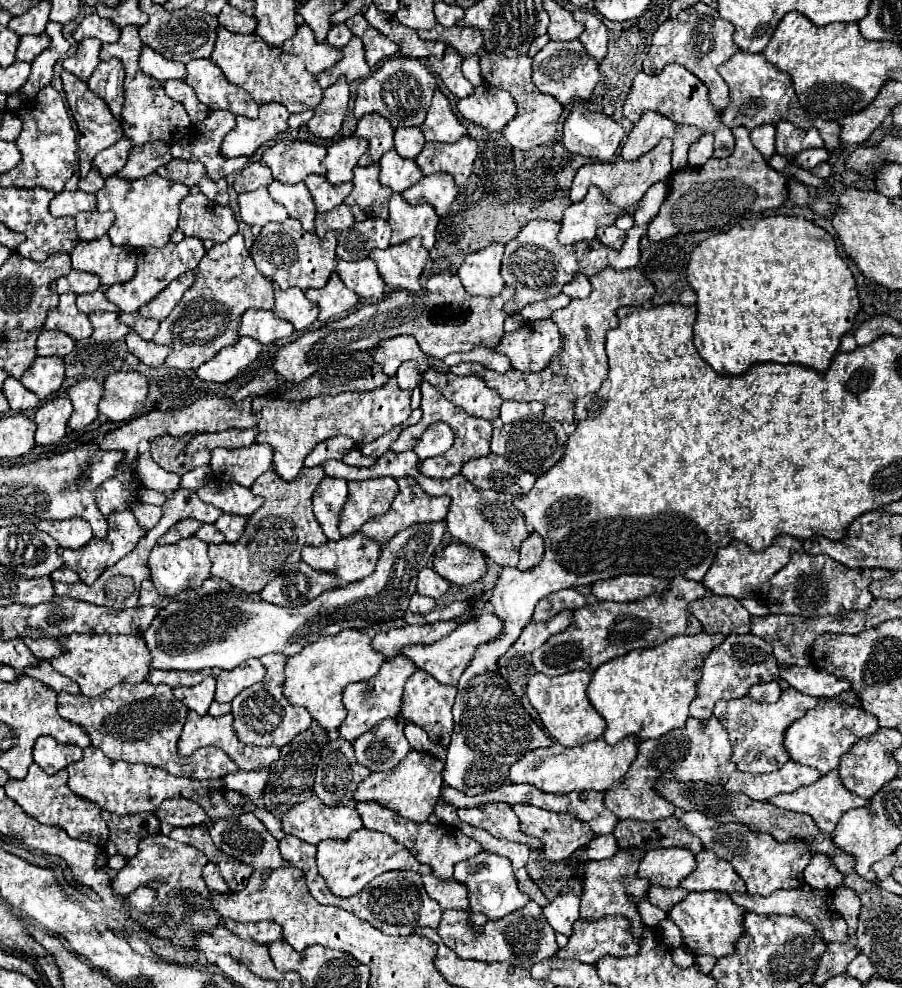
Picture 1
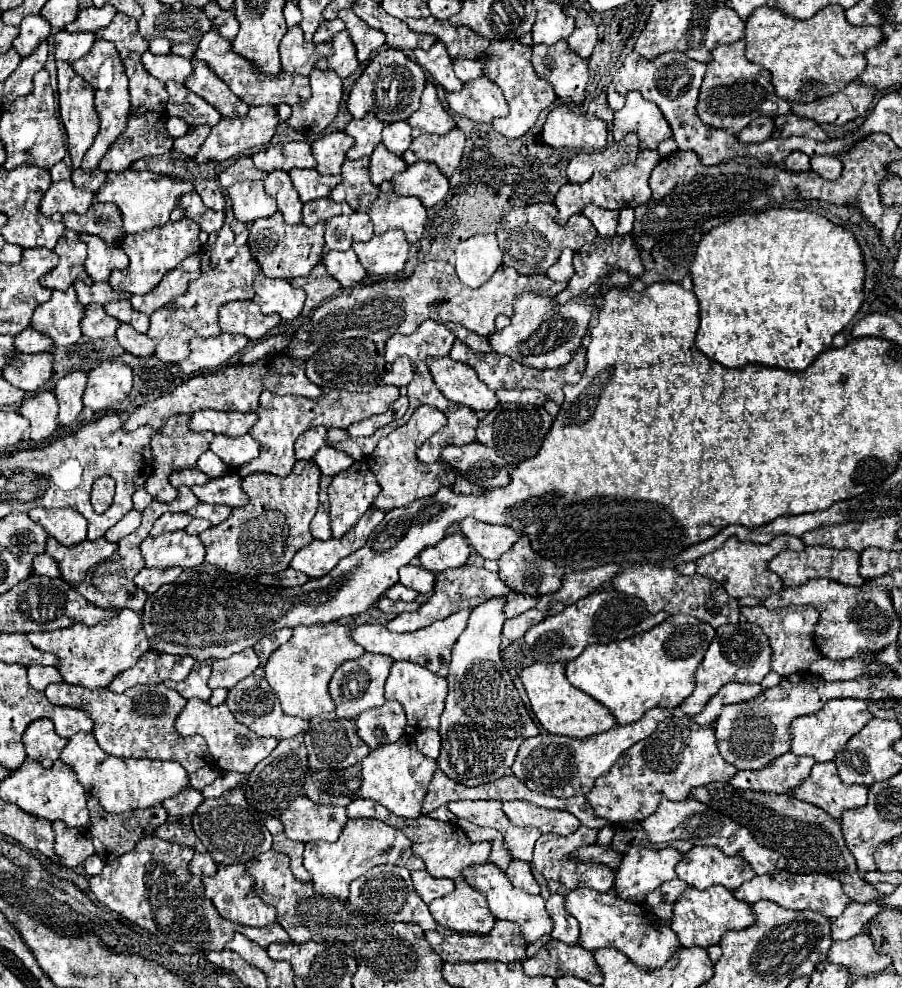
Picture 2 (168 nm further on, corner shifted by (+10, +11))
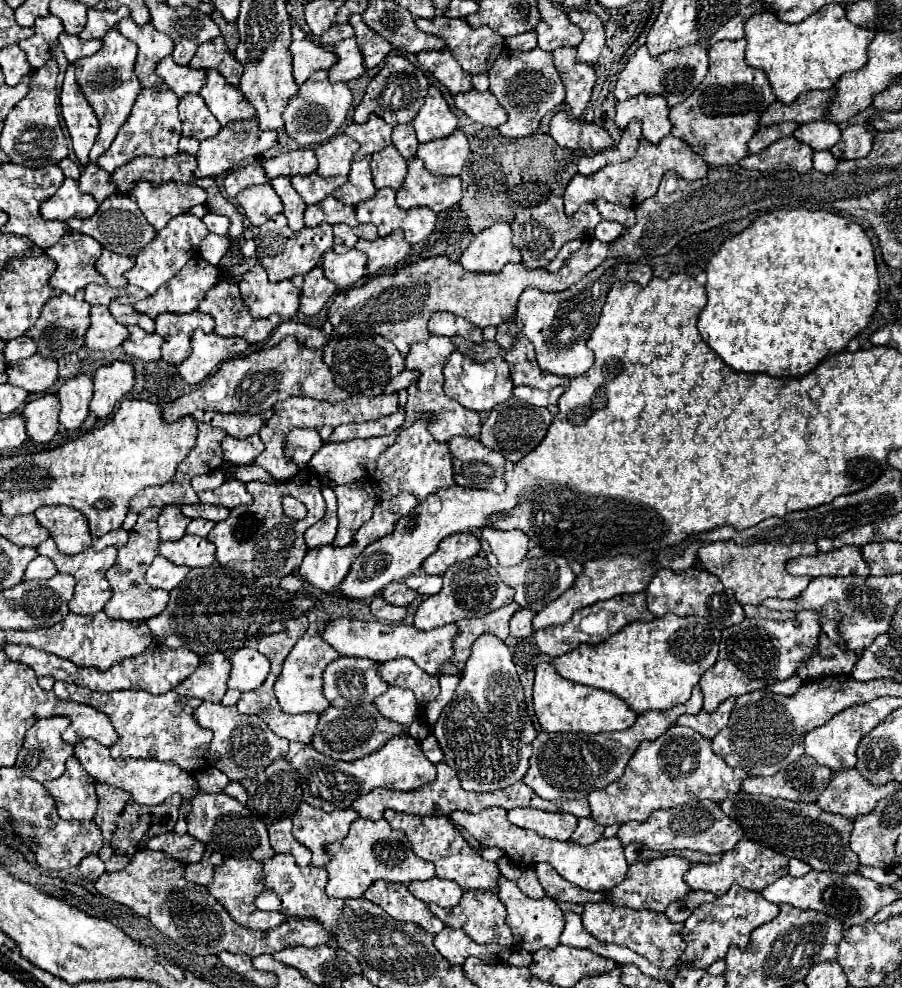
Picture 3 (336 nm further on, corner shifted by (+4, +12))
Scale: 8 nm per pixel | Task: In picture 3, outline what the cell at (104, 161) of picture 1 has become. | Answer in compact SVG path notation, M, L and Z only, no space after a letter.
M114 28L104 36L102 50L98 50L94 56L80 58L80 60L74 62L76 82L78 82L82 94L88 98L88 104L92 106L92 110L96 112L96 116L100 120L100 134L98 134L98 138L96 138L92 150L90 150L90 162L96 162L104 154L104 150L112 144L120 126L126 122L126 114L132 110L136 96L142 90L142 86L140 86L140 82L134 74L136 52L138 52L138 46L132 40L124 38Z

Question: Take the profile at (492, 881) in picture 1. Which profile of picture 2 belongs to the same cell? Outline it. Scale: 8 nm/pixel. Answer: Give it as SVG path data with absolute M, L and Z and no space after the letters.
M486 861L486 863L480 863L480 865L470 865L470 867L466 867L462 871L462 875L464 875L464 881L472 889L476 889L476 891L486 895L488 907L490 907L494 917L510 919L510 921L516 921L520 925L522 935L526 937L528 943L534 943L538 937L542 937L542 935L552 931L552 919L550 919L550 915L544 909L544 899L540 895L528 895L526 891L514 887L508 881L506 873L500 867L494 867L492 861Z

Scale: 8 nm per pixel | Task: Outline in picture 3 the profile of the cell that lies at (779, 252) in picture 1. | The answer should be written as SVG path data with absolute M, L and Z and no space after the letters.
M792 208L792 210L774 210L774 212L758 216L742 234L738 234L734 238L728 238L720 246L720 250L710 258L710 262L706 266L706 274L708 274L708 282L706 282L708 304L700 312L698 330L704 338L704 342L736 372L766 372L766 374L776 376L776 378L806 376L824 358L828 358L832 354L838 354L838 352L844 352L848 342L870 324L870 320L872 320L872 316L878 308L878 302L880 302L880 284L878 284L874 248L870 244L870 238L862 230L862 226L856 224L854 220L848 220L840 214L832 214L832 212L826 212L826 210Z

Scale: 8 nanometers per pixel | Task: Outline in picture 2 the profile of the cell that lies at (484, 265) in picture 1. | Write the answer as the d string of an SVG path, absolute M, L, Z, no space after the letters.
M474 235L458 243L454 251L454 267L460 281L468 287L480 287L502 265L502 253L498 249L496 235Z

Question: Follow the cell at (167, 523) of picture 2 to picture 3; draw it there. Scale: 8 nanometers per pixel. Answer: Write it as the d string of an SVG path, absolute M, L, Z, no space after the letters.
M166 506L158 516L158 528L160 528L160 540L180 540L186 534L186 526L192 520L186 518L178 506Z

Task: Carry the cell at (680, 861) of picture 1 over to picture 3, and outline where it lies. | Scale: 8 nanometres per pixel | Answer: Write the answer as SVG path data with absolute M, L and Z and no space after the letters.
M660 856L650 862L636 862L628 868L626 878L614 886L610 894L610 904L616 908L632 908L632 910L650 910L656 914L664 914L666 908L672 902L682 900L684 896L690 894L690 888L684 882L684 872L690 868L688 860L682 860L678 856Z

